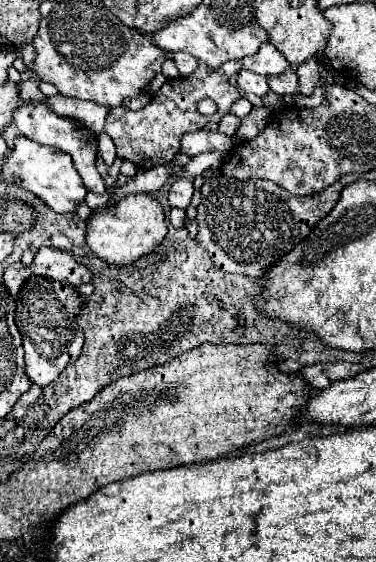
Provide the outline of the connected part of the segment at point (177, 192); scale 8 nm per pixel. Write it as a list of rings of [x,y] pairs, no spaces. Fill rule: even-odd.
[[[186,177],[176,179],[174,185],[170,187],[170,205],[186,209],[190,205],[190,201],[192,201],[192,193],[194,193],[192,179],[186,179]]]

